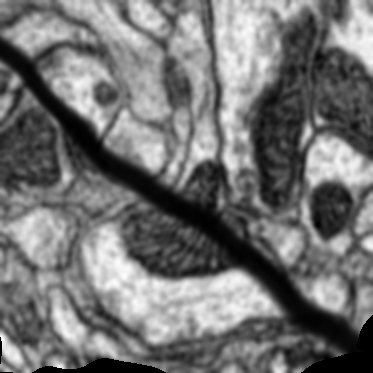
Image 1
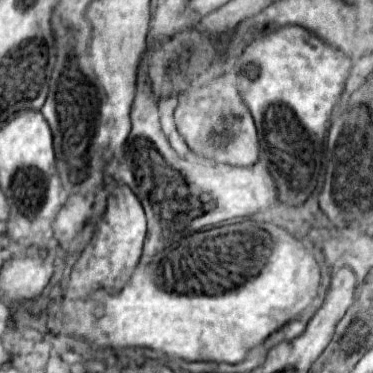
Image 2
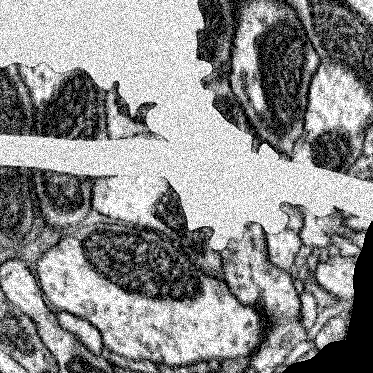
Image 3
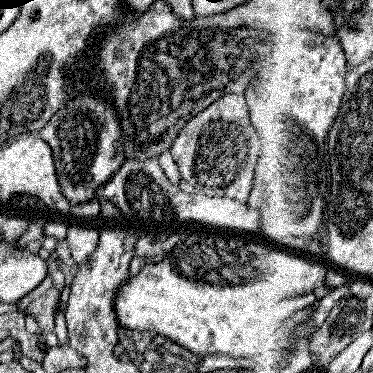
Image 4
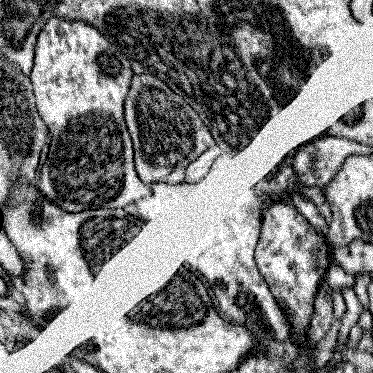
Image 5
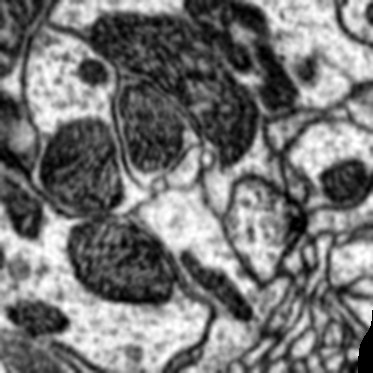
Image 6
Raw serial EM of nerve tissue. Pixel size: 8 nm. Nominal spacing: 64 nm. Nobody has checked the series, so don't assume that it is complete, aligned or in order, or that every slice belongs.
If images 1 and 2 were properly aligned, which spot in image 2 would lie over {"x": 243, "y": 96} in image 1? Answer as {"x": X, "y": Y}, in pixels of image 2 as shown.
{"x": 112, "y": 76}

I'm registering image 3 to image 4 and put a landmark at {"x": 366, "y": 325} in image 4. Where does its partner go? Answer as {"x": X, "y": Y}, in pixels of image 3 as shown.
{"x": 2, "y": 345}

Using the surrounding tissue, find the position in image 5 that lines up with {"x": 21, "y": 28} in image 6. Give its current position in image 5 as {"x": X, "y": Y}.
{"x": 27, "y": 16}

